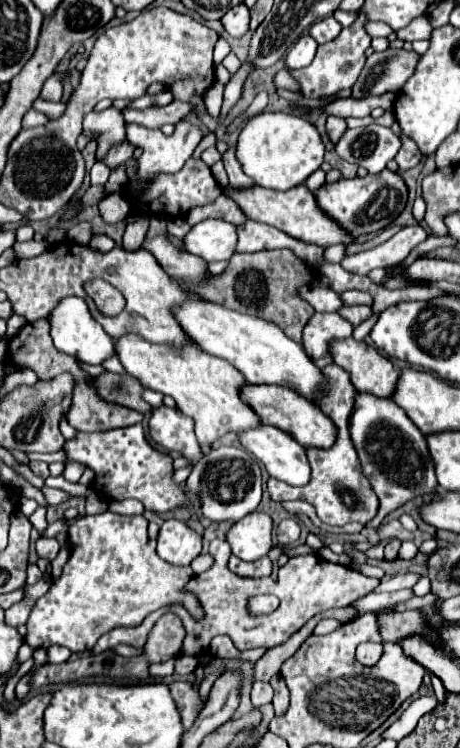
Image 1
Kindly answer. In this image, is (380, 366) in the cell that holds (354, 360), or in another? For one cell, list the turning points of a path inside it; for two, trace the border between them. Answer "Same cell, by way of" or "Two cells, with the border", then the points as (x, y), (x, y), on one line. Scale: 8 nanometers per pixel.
Same cell, by way of (364, 358)

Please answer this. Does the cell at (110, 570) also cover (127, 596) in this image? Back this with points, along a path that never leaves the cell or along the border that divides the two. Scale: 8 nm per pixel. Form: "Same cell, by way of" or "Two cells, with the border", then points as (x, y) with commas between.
Same cell, by way of (115, 592)

